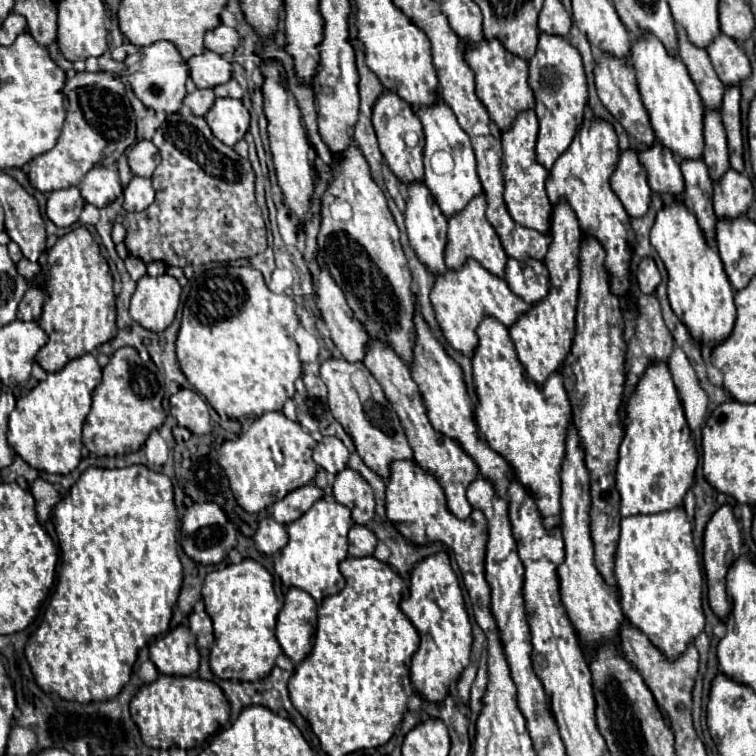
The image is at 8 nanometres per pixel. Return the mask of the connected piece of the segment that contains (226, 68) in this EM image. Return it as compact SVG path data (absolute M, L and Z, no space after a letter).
M205 50L203 54L189 58L187 66L191 80L197 88L215 88L219 84L225 84L227 80L231 80L233 72L231 64L211 50Z

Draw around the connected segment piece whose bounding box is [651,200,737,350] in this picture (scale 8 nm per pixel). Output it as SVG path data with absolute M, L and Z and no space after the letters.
M673 200L669 206L659 210L651 228L651 244L659 252L669 274L667 296L673 312L687 326L687 330L691 330L691 338L695 338L699 346L713 350L729 338L737 318L733 288L727 280L719 252L707 244L695 216L681 200Z

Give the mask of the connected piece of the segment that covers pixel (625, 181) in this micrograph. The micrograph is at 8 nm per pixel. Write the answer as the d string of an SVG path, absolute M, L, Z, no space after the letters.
M629 148L619 154L619 162L609 182L629 216L645 216L651 200L651 188L647 184L647 172L639 160L637 150Z

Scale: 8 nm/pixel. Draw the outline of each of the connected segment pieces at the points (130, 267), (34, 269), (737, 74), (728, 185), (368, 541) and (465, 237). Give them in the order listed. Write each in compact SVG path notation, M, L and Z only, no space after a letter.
M127 256L125 258L125 268L127 268L127 272L131 274L131 278L137 282L141 276L145 276L147 272L145 272L145 262L143 260L139 260L139 258L135 258L135 256Z
M23 258L23 260L17 264L17 270L19 270L21 276L25 276L27 280L31 280L31 278L39 272L39 264L33 264L33 262L29 262L27 258Z
M725 34L713 40L713 44L707 48L707 54L711 58L711 64L719 76L719 80L725 86L739 86L743 80L751 76L749 58L745 52L737 46L737 42Z
M729 170L717 184L715 184L715 214L717 218L739 218L747 214L751 202L755 198L753 186L747 176Z
M353 524L349 530L349 554L351 556L371 556L377 546L375 534L361 524Z
M479 194L475 196L459 214L449 218L449 230L447 230L447 246L445 246L445 264L447 268L461 268L461 264L467 258L475 258L479 264L483 264L489 272L495 276L503 278L505 276L505 264L507 264L507 254L501 246L501 240L489 220L485 218L485 196Z

